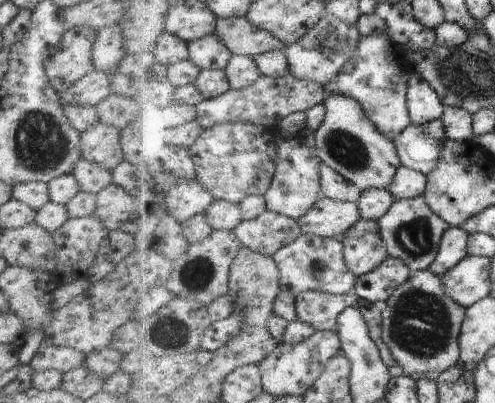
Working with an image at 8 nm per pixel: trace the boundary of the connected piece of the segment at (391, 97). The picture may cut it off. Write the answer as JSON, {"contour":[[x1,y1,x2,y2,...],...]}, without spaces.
{"contour":[[374,32,372,36,362,36,358,52,352,56,348,66,336,76,330,84,326,84,326,99,332,94,344,94,363,104,364,110,371,120,379,125,380,130,398,140,404,130,413,123,409,110,409,86,412,71,417,69,407,60,406,50,396,43,389,32]]}

